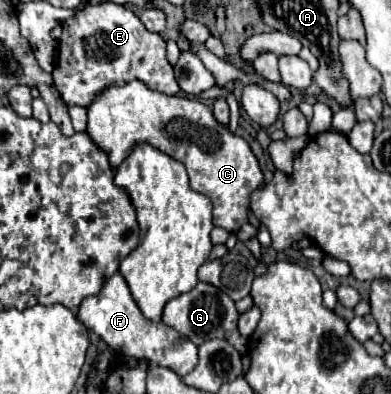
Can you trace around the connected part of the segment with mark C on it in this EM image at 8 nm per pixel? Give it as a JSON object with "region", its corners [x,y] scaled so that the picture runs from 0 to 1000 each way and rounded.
{"region":[[[340,203],[320,218],[284,218],[258,234],[238,269],[228,269],[223,289],[223,340],[238,365],[274,391],[284,426],[304,426],[350,365],[386,365],[417,391],[432,391],[473,416],[483,472],[540,503],[545,574],[601,594],[632,563],[637,497],[673,462],[662,411],[627,350],[560,315],[540,274],[529,274],[514,254],[483,244],[427,244]]]}

